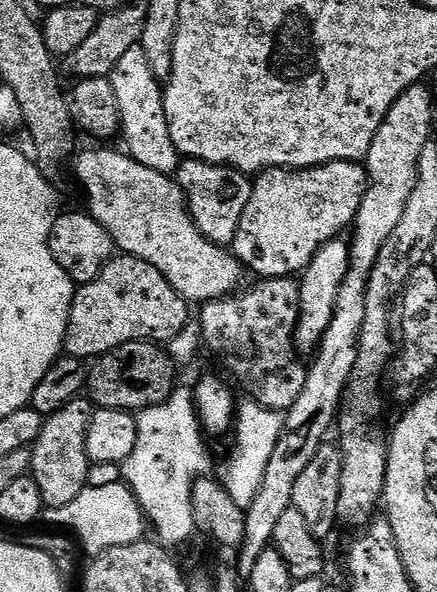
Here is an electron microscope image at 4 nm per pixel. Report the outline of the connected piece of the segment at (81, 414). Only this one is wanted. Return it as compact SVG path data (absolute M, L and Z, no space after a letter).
M83 396L64 404L60 412L43 421L40 436L30 450L30 474L40 487L43 507L51 510L64 508L64 504L72 504L72 500L86 489L92 465L86 447L91 413L92 403L89 397Z

